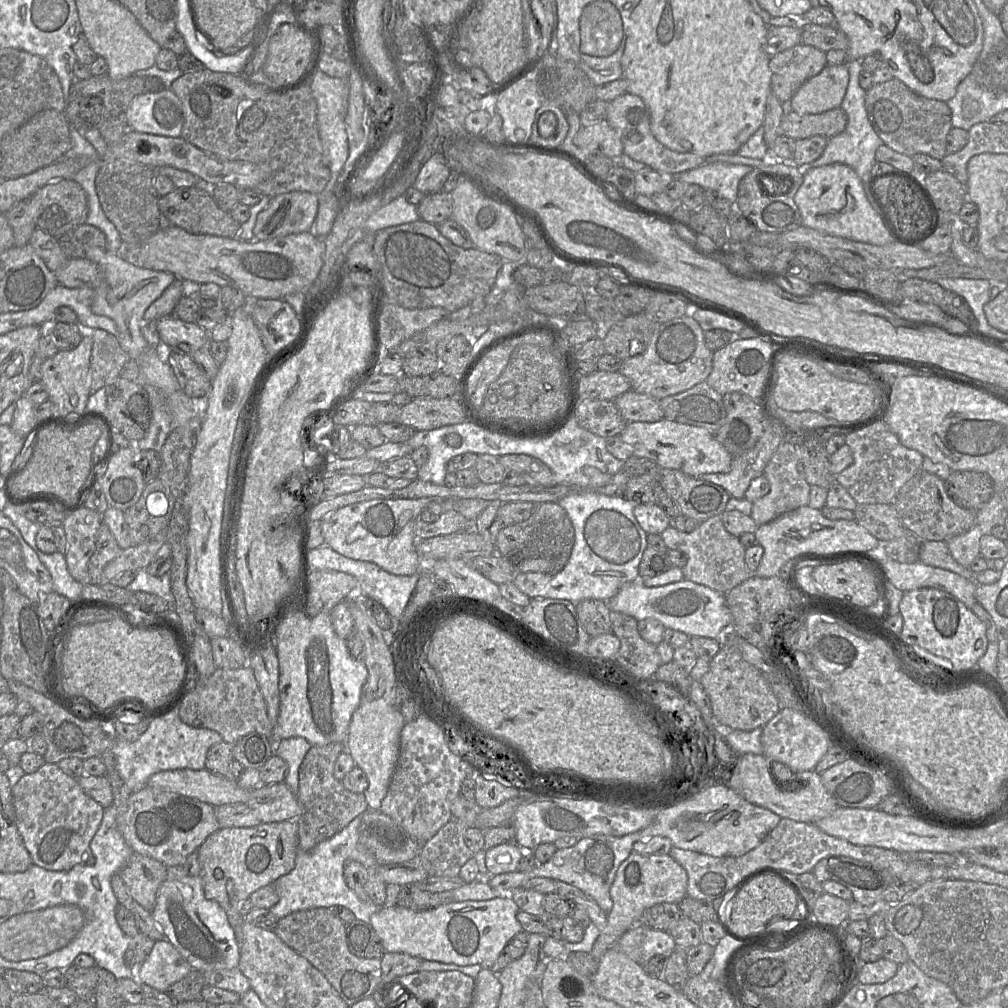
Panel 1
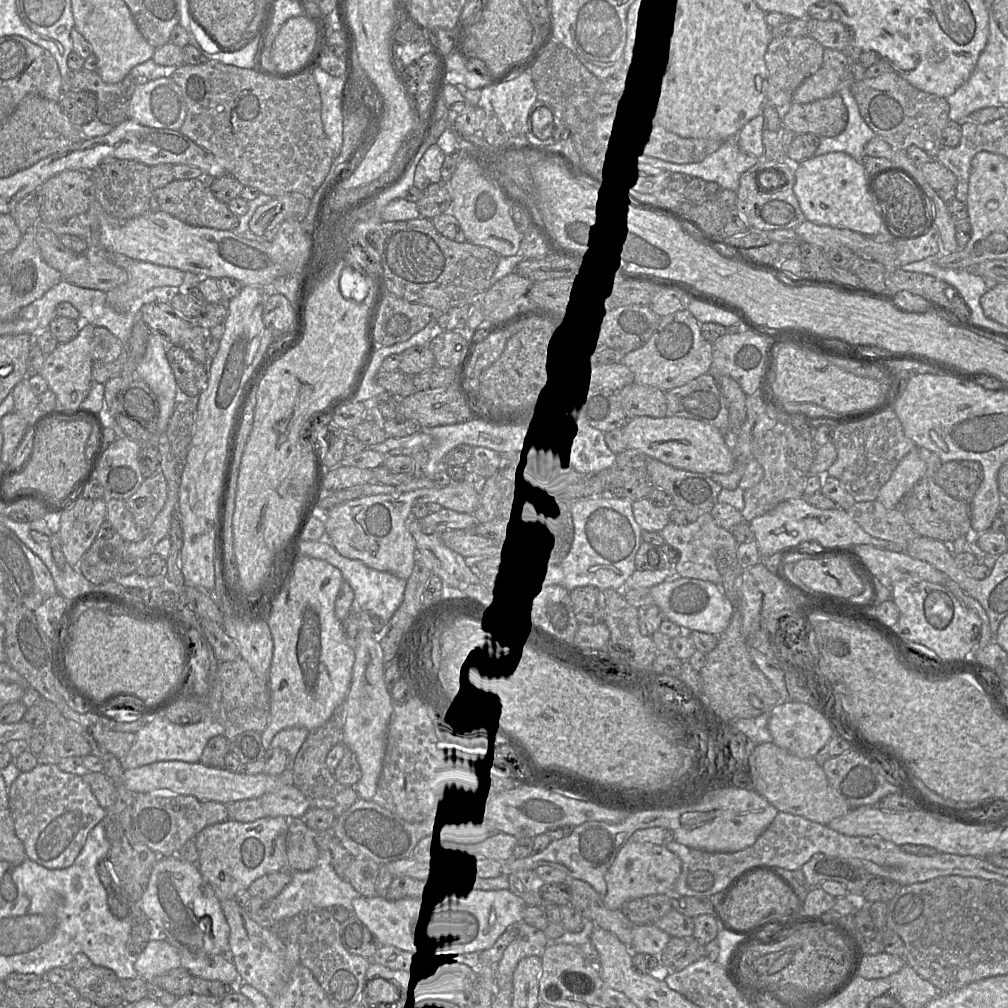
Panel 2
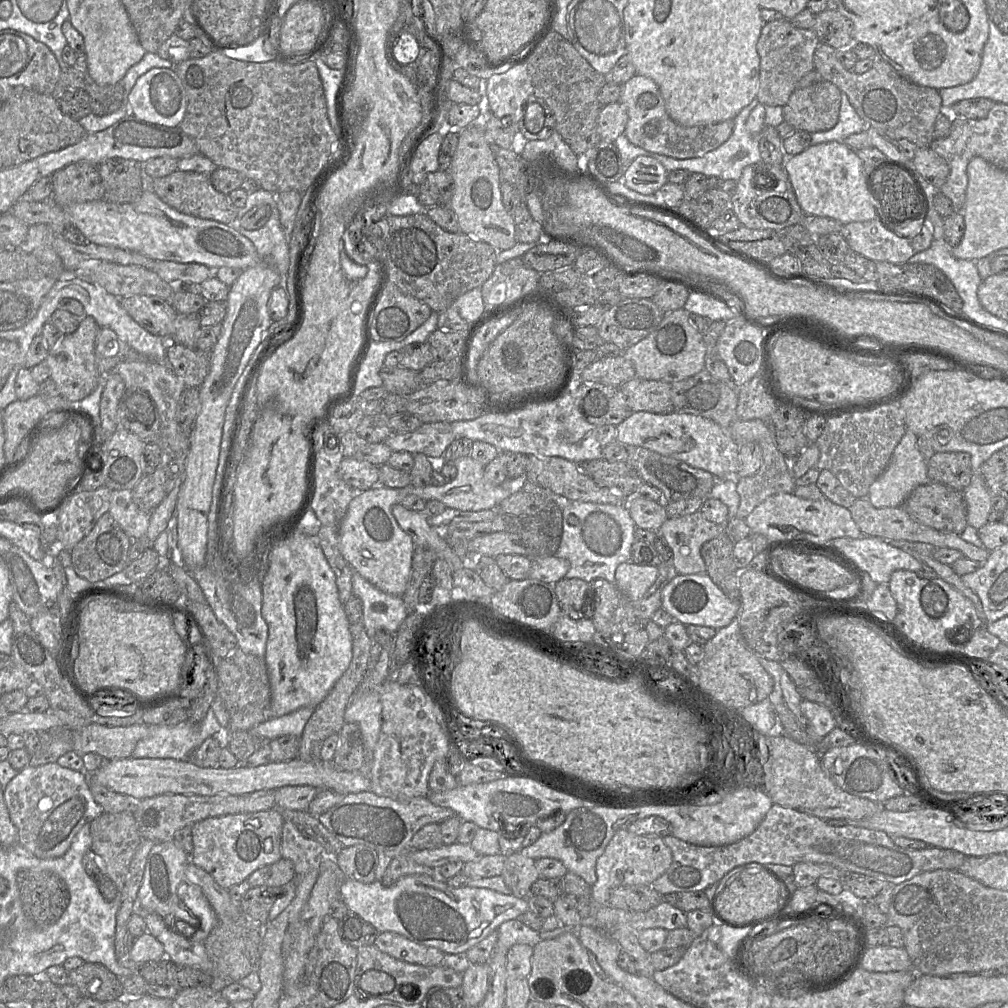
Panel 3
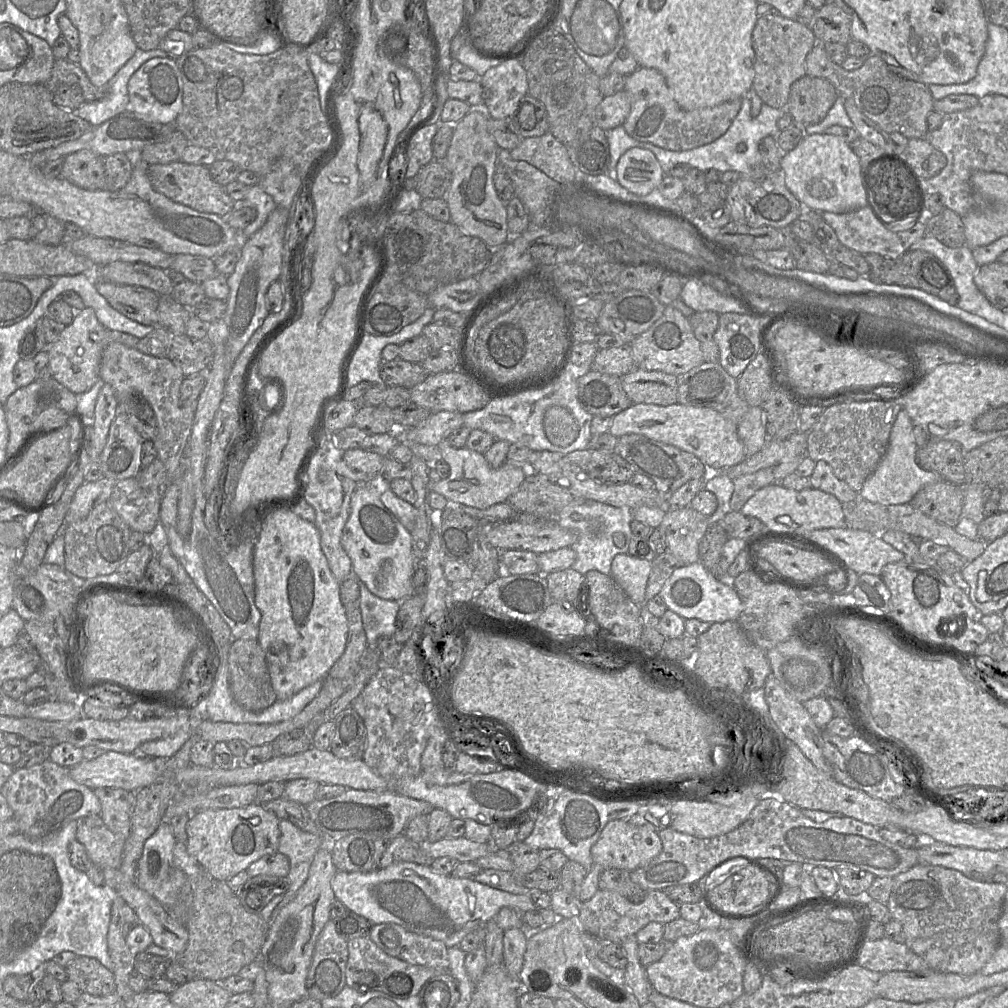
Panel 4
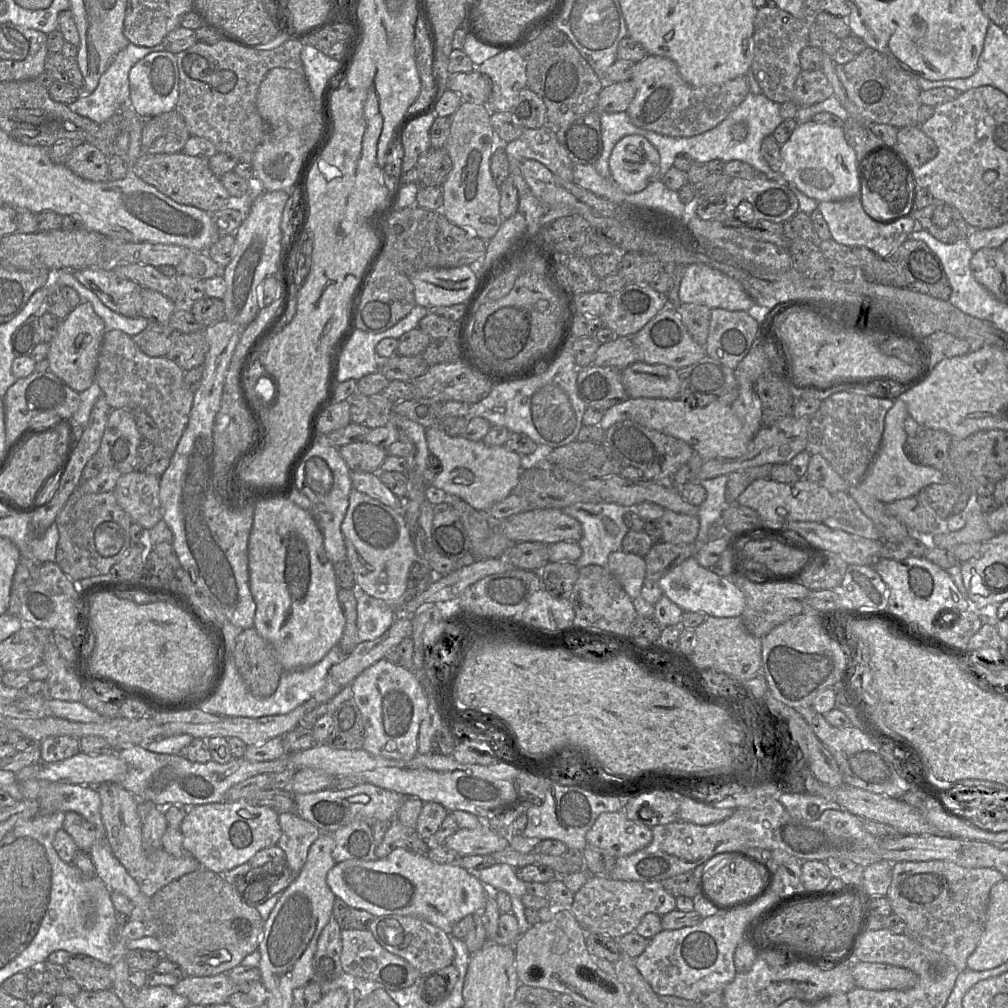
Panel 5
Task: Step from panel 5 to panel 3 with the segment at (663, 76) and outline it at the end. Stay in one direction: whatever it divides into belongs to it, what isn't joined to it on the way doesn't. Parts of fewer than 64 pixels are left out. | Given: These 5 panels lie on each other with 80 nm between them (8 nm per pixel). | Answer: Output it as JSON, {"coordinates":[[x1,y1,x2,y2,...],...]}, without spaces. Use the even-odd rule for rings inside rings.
{"coordinates":[[634,75,622,85,620,102,627,112,628,121,624,130,627,139,646,151,677,159,690,159,704,156,725,143,734,129,734,119,723,122,683,126,670,118,658,85,651,78]]}

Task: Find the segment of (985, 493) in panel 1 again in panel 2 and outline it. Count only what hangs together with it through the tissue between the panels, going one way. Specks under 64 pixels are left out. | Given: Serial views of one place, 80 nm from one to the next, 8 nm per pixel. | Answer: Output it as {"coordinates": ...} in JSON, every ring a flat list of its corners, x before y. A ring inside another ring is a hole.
{"coordinates":[[973,460,943,462,933,480,951,497,970,502,983,480,981,465]]}

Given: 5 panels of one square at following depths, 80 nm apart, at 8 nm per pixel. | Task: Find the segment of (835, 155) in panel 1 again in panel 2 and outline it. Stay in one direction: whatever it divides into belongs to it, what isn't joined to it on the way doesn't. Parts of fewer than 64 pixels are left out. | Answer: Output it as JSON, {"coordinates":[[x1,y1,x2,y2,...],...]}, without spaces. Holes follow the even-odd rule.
{"coordinates":[[841,81,838,93,848,112,847,126,842,133,834,137,819,137,820,144,814,156,830,152,844,152,862,162,866,156,865,145,876,136,862,118,858,104,851,93,850,84]]}

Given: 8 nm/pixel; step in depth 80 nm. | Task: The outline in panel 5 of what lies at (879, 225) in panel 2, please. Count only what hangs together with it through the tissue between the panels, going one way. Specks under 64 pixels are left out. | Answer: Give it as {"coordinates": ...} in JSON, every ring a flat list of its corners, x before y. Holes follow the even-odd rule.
{"coordinates":[[812,120,799,123,789,140,780,147,780,152,783,177,809,198,823,202,858,196,862,173,856,153,848,144,842,128]]}

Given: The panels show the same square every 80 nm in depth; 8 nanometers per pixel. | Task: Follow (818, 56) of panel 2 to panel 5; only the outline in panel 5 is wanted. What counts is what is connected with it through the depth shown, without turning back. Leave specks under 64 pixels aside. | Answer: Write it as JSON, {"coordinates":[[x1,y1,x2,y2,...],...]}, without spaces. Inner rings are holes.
{"coordinates":[[766,5,757,10,754,21,754,57,751,70,762,94,778,104,794,100,794,86,802,68,801,51,810,45,810,28,777,6]]}

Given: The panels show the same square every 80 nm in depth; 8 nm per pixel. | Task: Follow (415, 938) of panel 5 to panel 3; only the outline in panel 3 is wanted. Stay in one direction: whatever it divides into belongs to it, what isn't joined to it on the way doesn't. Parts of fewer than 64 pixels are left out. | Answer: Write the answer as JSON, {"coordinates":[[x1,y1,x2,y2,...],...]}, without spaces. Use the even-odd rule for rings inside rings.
{"coordinates":[[395,932,378,933,374,945,395,959,423,966,441,965,445,956,436,948,417,944]]}

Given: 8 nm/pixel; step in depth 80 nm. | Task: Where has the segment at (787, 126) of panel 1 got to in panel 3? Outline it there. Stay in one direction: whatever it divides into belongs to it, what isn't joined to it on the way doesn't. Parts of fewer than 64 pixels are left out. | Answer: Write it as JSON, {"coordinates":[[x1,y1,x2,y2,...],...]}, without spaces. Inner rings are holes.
{"coordinates":[[821,80,805,88,796,88,783,107,784,119,796,130,823,132,835,127,839,119,842,91]]}

